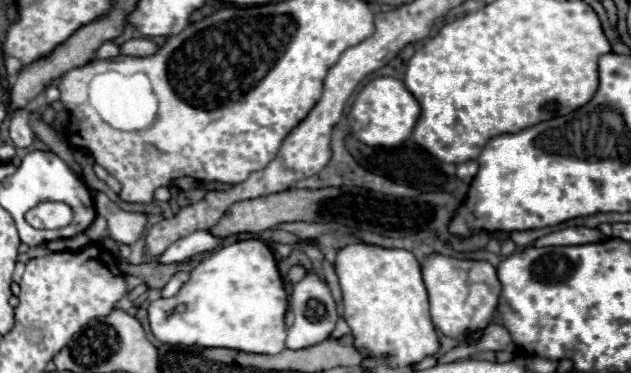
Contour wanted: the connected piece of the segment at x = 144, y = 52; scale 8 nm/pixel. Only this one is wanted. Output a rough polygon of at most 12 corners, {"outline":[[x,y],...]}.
{"outline":[[130,39],[120,45],[122,55],[148,57],[158,51],[150,39]]}

